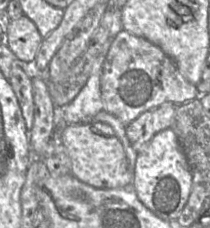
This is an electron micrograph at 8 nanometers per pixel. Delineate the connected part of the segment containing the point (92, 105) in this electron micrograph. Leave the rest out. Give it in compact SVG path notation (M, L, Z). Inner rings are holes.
M105 42L97 57L85 86L72 102L61 107L67 125L86 123L96 114L104 111L101 93L101 76L103 63L111 43Z

